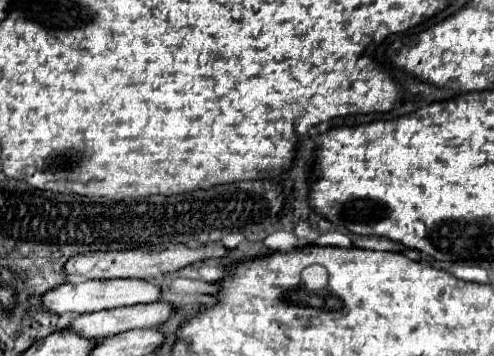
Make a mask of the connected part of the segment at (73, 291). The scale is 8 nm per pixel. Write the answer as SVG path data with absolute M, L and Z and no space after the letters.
M117 278L117 280L87 280L81 284L63 284L55 290L51 290L43 302L49 312L65 314L65 312L97 312L97 310L109 310L115 306L131 306L131 304L151 304L161 298L161 286L147 282L147 280L131 280L131 278Z

